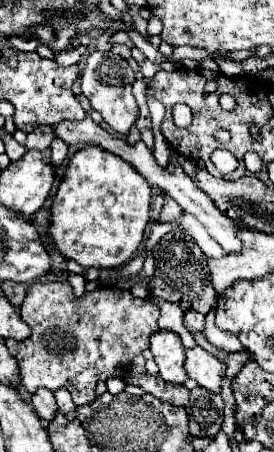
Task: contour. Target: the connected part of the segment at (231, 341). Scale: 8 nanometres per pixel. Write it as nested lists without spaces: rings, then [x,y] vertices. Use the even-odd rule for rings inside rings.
[[[213,307],[209,313],[207,313],[207,327],[205,327],[205,337],[209,339],[209,343],[213,343],[217,349],[223,349],[223,351],[231,351],[231,353],[237,353],[237,351],[243,351],[243,345],[241,341],[237,339],[237,335],[231,335],[231,333],[225,333],[225,331],[219,331],[215,327],[215,315],[216,308]]]

